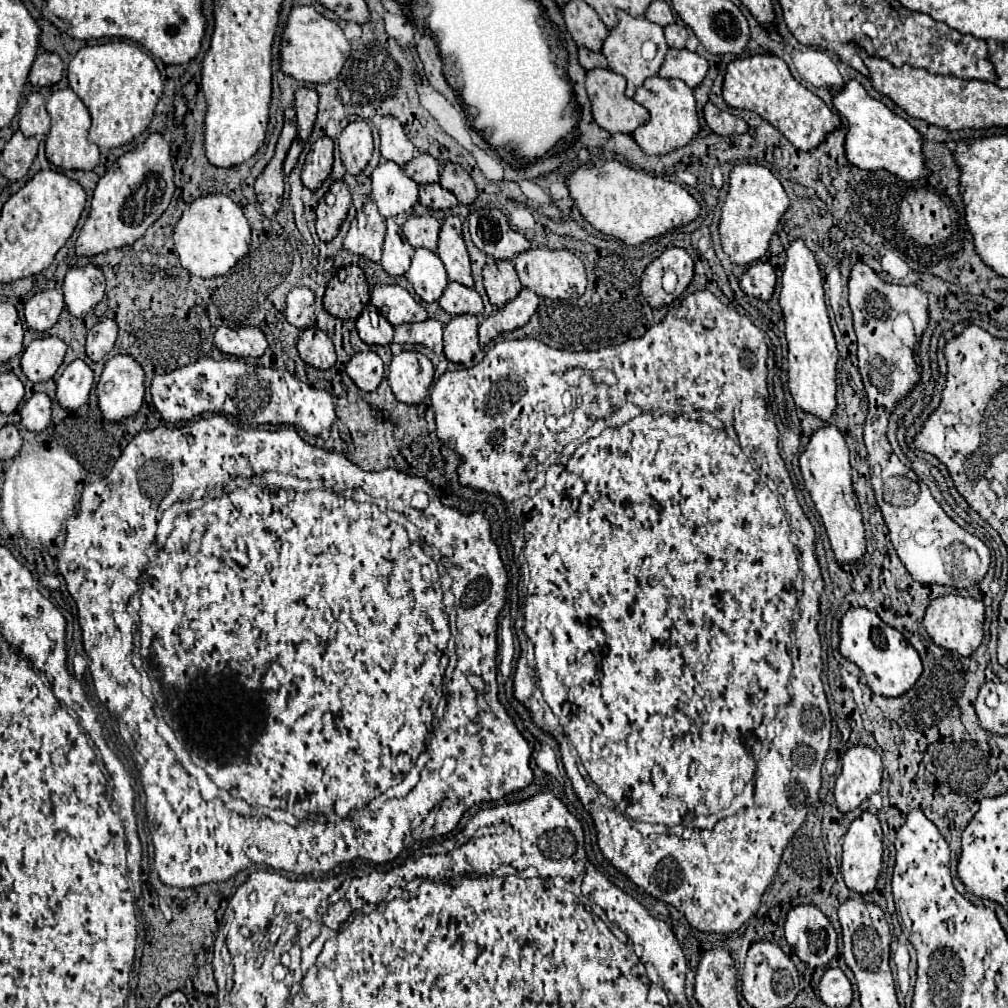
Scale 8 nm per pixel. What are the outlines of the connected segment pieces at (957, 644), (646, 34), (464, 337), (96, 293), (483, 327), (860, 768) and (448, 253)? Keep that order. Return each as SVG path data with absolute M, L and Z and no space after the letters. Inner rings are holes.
M960 594L938 596L928 604L922 624L936 646L946 648L946 650L954 650L960 656L970 656L982 642L984 604L982 604L982 600L972 598L972 596L960 596Z
M618 10L618 26L608 32L608 38L604 40L604 46L602 46L602 54L606 56L610 70L622 74L622 76L626 78L626 82L628 82L628 84L626 84L626 96L634 96L634 90L636 90L638 86L642 86L642 82L644 82L646 78L656 76L658 68L660 68L662 62L664 62L666 50L668 50L668 44L666 44L666 40L664 40L662 26L658 26L658 24L654 24L654 22L648 22L646 18L634 18L634 16L630 16L628 12L624 12L624 10ZM646 40L652 40L652 42L658 46L658 54L656 54L656 58L650 60L650 62L644 60L642 54L640 54L640 48L642 48L642 44L644 44Z
M460 314L444 328L444 354L450 362L470 362L480 350L478 318L474 314Z
M90 262L86 266L70 268L62 286L68 312L76 318L86 316L102 300L104 286L106 282L100 266Z
M522 288L516 298L506 302L504 308L496 310L492 316L488 316L480 324L480 344L488 344L498 334L504 334L504 332L524 326L530 320L530 316L536 312L538 302L540 300L532 290Z
M852 746L842 760L842 772L836 778L834 798L840 812L850 812L880 790L882 758L868 746Z
M446 216L442 222L438 256L446 266L448 280L460 282L464 286L472 286L470 260L462 240L462 222L456 216Z

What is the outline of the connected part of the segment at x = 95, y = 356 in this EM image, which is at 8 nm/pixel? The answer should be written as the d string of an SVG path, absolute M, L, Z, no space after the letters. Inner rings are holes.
M102 318L98 324L94 324L94 328L88 332L86 338L86 354L90 356L90 360L98 362L102 360L114 346L118 336L118 324L112 318Z

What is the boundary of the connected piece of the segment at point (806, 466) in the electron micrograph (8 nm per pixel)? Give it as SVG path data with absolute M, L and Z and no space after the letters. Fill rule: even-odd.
M826 424L810 436L804 452L800 452L800 470L804 476L804 486L826 526L836 560L848 562L848 564L856 562L864 554L864 548L866 548L864 526L862 526L862 516L858 510L858 498L852 488L850 452L848 452L842 432L834 424Z

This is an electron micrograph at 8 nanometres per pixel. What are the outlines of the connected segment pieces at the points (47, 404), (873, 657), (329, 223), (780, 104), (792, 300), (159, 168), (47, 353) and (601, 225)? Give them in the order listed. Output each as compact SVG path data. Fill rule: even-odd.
M36 392L32 398L26 400L26 404L20 410L22 424L32 430L40 432L50 424L52 418L52 400L46 392Z
M850 608L840 620L840 654L854 662L872 692L880 696L900 696L904 694L922 674L922 662L918 652L904 640L904 636L882 622L882 618L868 608Z
M336 180L330 190L336 194L336 202L334 206L328 204L318 204L316 206L316 232L320 236L320 240L332 240L338 230L342 220L346 218L346 212L352 204L352 196L350 196L350 188L344 180Z
M768 52L734 58L726 66L722 96L728 106L750 110L760 118L768 120L798 150L816 148L828 132L840 126L840 116L834 114L816 94L812 94L800 82L796 82L782 58Z
M794 240L786 252L782 270L780 308L786 324L788 340L788 388L798 408L822 420L828 420L836 408L836 360L838 350L830 328L822 274L814 254L806 248L804 240Z
M150 134L140 148L120 156L98 180L88 220L84 222L76 240L76 252L92 256L134 244L170 206L174 190L170 142L166 142L162 134Z
M44 336L32 340L30 346L22 354L22 372L30 382L44 382L50 380L56 370L60 368L68 346L60 338Z
M608 160L602 166L578 166L566 178L566 186L586 222L626 244L642 244L700 214L700 204L680 184L636 172L618 160Z

